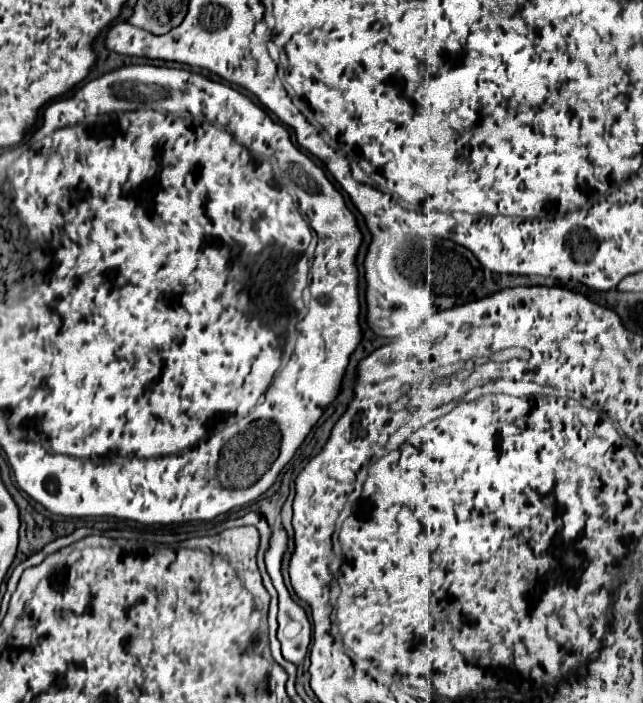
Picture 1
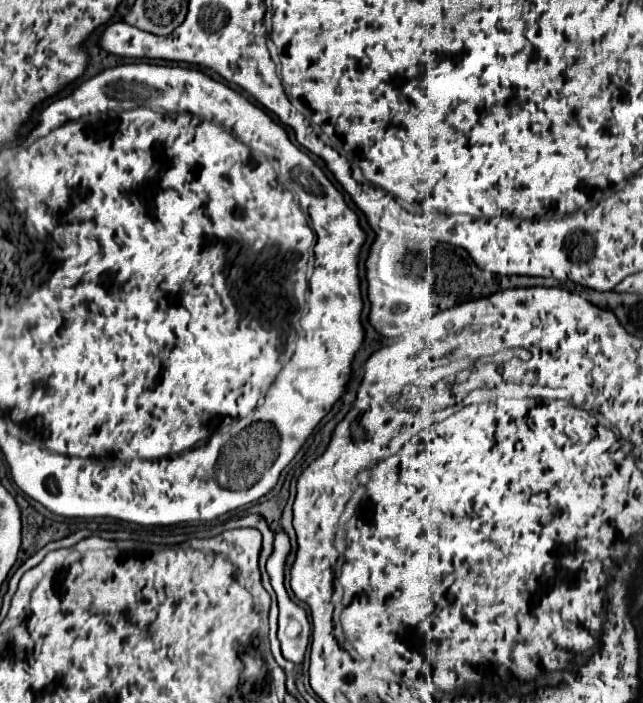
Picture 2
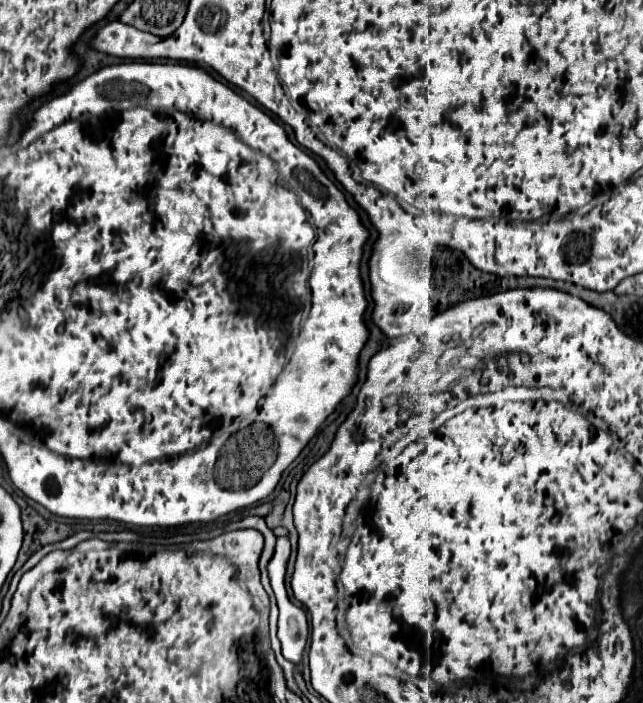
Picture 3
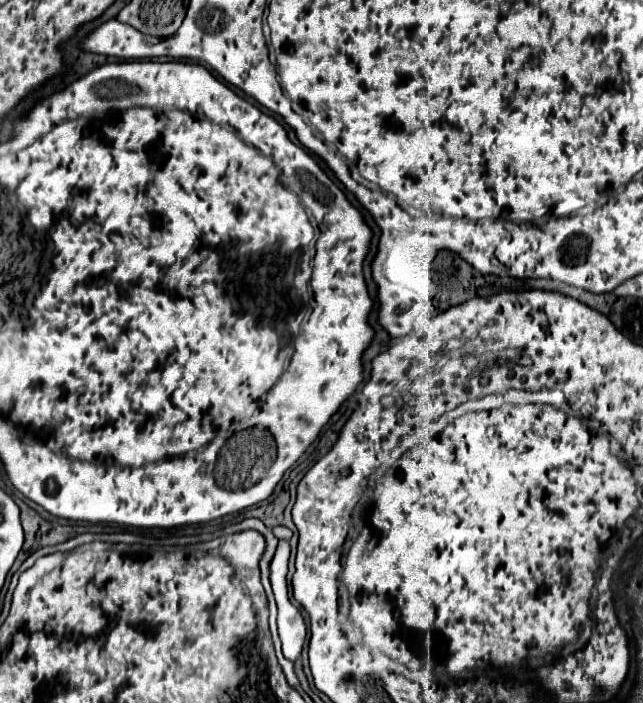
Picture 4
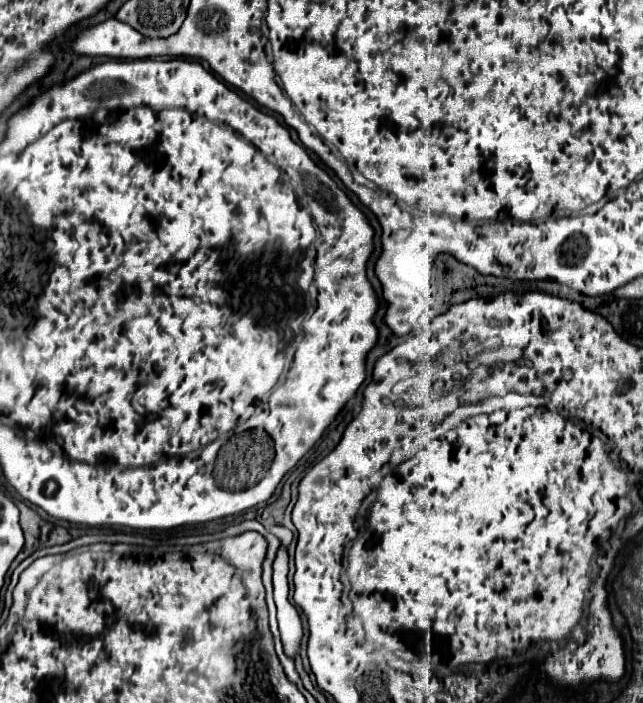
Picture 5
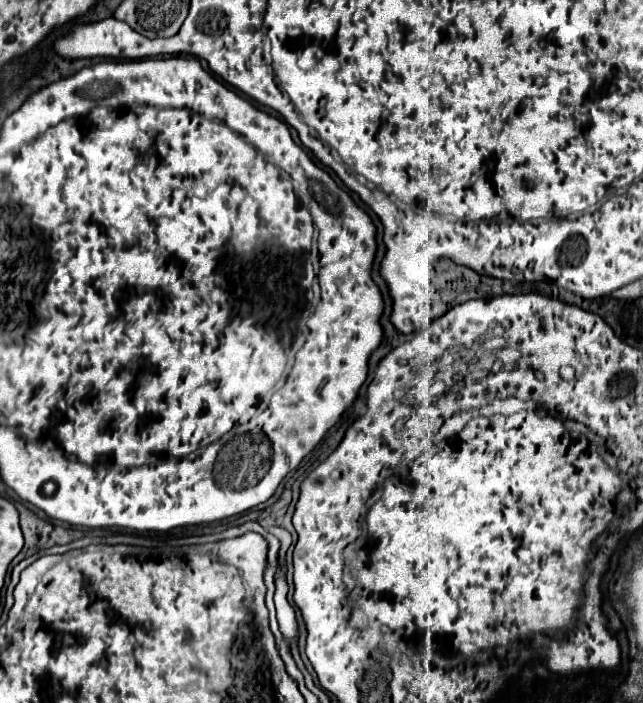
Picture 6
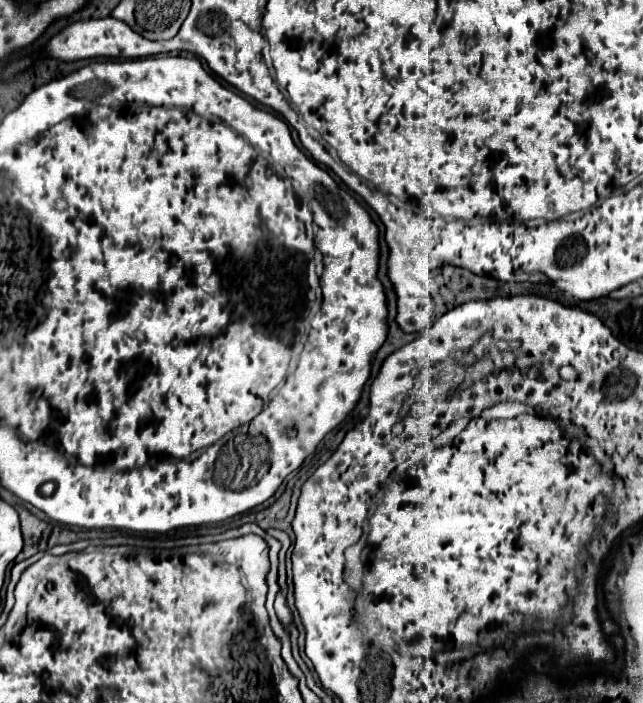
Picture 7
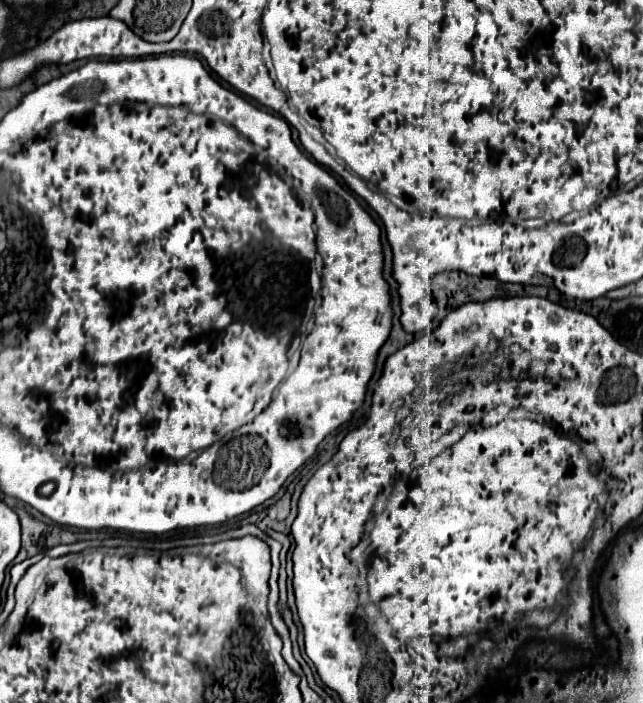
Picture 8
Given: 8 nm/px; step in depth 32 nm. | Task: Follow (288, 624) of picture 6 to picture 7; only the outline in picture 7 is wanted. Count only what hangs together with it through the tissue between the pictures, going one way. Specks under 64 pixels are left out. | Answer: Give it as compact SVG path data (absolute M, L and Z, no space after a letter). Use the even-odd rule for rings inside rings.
M278 594L278 598L276 598L276 614L278 614L278 618L280 618L280 622L286 626L286 630L290 630L290 624L292 624L292 612L290 612L290 608L288 608L288 604L286 604L286 600L282 598L282 594Z

